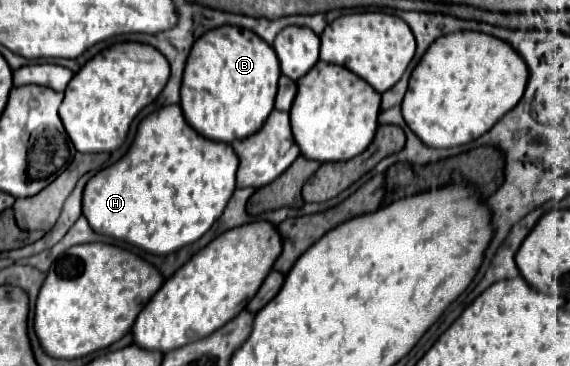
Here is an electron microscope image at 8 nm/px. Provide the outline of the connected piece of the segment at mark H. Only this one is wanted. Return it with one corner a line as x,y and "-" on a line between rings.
168,105
144,117
128,153
86,183
82,213
96,233
126,241
154,255
176,253
198,241
220,219
236,189
236,169
238,157
230,145
200,137
186,123
180,105

